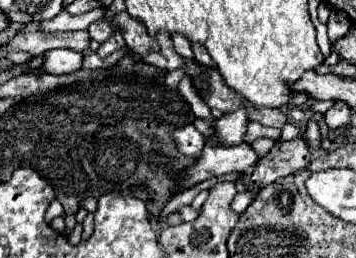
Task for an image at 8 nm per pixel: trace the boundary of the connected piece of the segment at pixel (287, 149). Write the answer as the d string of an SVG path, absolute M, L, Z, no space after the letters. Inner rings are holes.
M295 137L291 141L277 141L275 147L255 165L249 191L257 197L259 191L281 177L293 175L311 163L309 145L305 139Z

